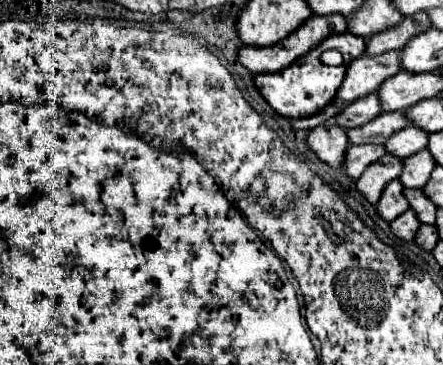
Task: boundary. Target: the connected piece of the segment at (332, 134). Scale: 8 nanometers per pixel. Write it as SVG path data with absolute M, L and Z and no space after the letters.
M323 123L321 127L311 129L307 145L327 165L335 169L341 169L345 165L345 151L349 149L349 137L343 127L337 127L337 123Z

